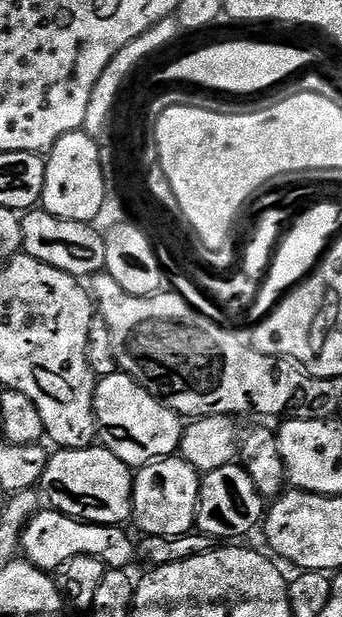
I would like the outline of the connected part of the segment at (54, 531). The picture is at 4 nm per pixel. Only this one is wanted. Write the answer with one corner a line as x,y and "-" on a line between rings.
39,510
21,532
21,547
24,559
40,568
42,572
56,573
71,558
90,556
104,562
106,569
125,570
135,560
135,540
125,533
124,527
116,524
86,524
56,510

